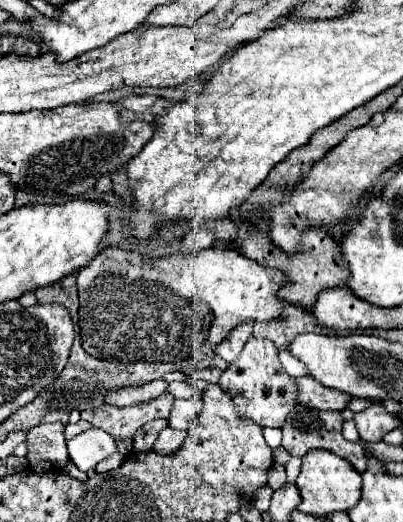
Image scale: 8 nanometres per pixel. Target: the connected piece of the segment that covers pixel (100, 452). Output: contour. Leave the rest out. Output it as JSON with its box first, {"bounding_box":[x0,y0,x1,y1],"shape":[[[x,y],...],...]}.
{"bounding_box":[67,428,119,472],"shape":[[[91,428],[87,432],[77,434],[73,440],[67,442],[67,448],[69,448],[69,458],[83,472],[95,470],[95,466],[101,460],[119,452],[117,440],[101,428]]]}

